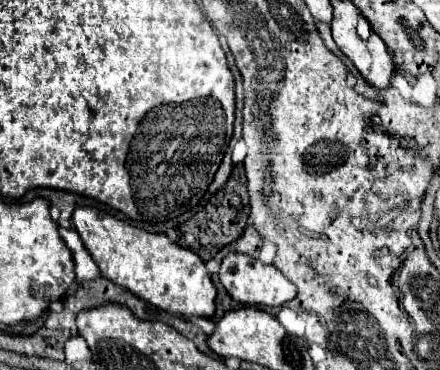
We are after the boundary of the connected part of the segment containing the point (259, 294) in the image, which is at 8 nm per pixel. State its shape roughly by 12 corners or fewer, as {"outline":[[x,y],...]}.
{"outline":[[226,253],[218,277],[240,303],[280,307],[296,297],[274,265]]}

